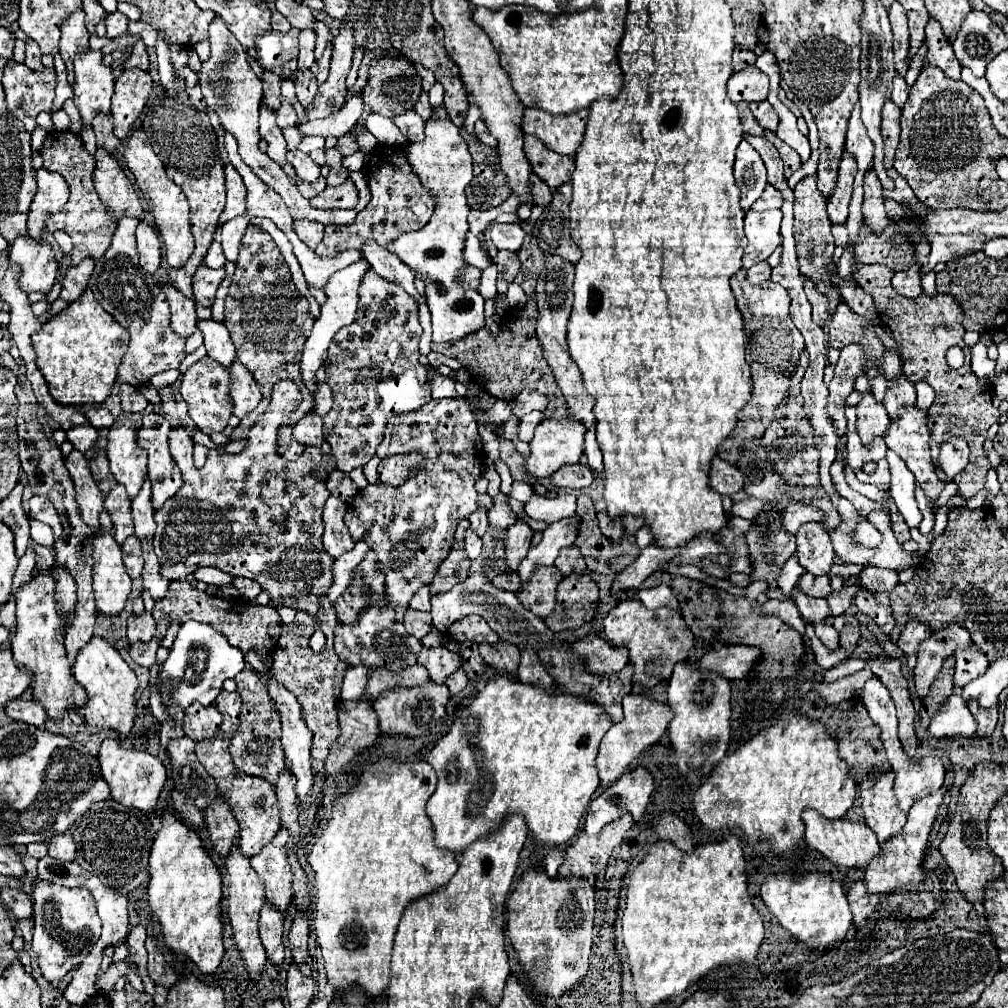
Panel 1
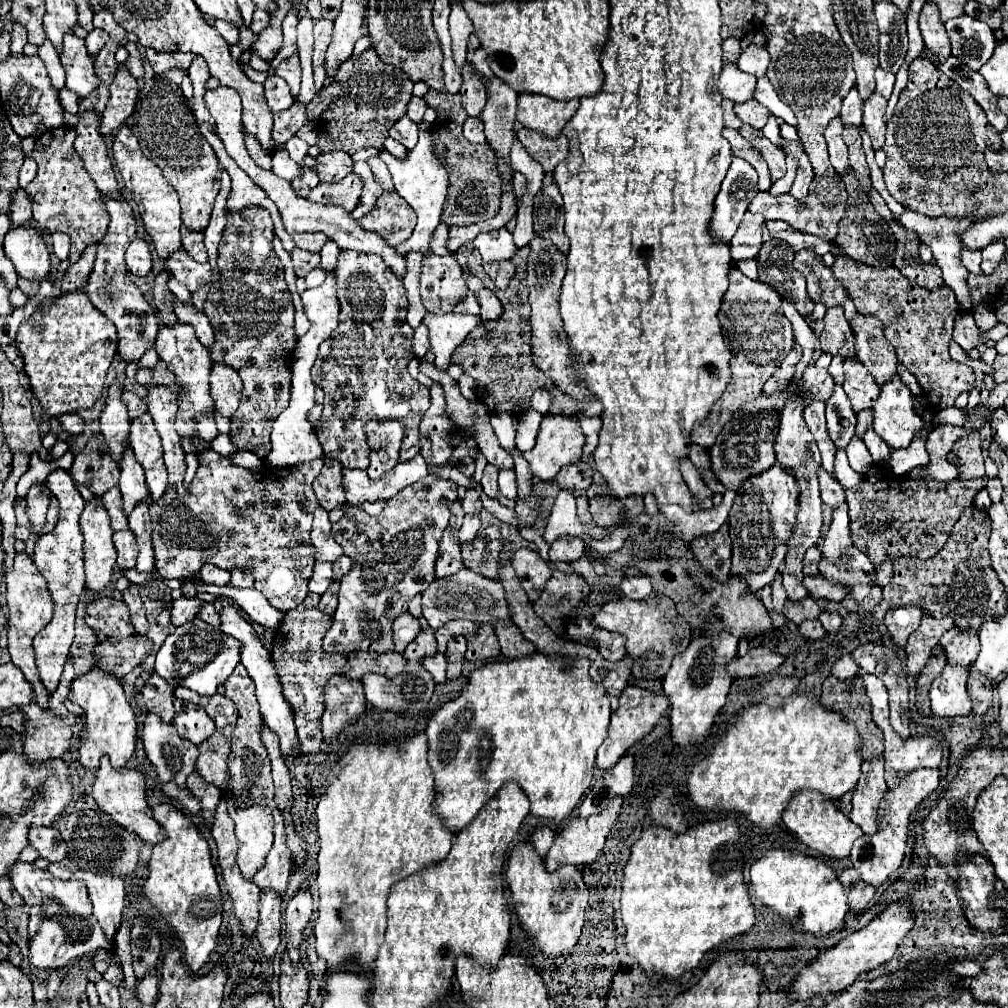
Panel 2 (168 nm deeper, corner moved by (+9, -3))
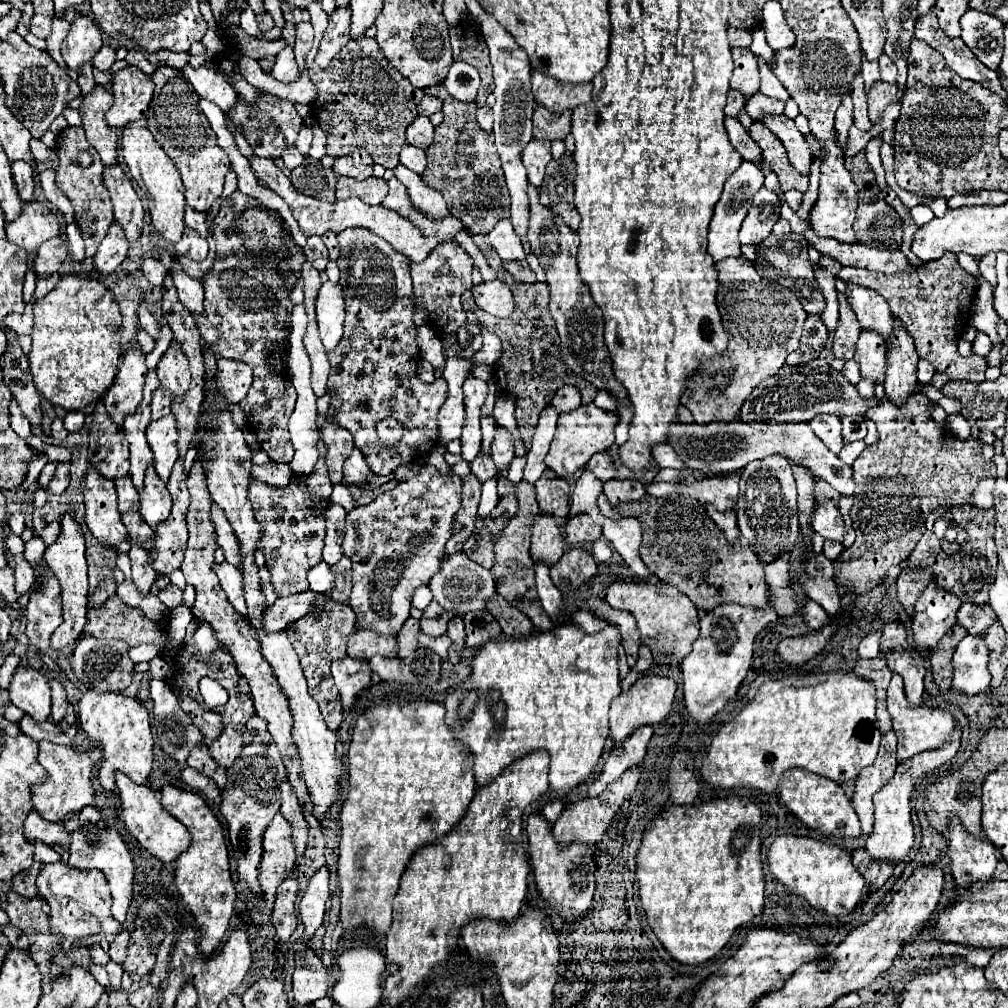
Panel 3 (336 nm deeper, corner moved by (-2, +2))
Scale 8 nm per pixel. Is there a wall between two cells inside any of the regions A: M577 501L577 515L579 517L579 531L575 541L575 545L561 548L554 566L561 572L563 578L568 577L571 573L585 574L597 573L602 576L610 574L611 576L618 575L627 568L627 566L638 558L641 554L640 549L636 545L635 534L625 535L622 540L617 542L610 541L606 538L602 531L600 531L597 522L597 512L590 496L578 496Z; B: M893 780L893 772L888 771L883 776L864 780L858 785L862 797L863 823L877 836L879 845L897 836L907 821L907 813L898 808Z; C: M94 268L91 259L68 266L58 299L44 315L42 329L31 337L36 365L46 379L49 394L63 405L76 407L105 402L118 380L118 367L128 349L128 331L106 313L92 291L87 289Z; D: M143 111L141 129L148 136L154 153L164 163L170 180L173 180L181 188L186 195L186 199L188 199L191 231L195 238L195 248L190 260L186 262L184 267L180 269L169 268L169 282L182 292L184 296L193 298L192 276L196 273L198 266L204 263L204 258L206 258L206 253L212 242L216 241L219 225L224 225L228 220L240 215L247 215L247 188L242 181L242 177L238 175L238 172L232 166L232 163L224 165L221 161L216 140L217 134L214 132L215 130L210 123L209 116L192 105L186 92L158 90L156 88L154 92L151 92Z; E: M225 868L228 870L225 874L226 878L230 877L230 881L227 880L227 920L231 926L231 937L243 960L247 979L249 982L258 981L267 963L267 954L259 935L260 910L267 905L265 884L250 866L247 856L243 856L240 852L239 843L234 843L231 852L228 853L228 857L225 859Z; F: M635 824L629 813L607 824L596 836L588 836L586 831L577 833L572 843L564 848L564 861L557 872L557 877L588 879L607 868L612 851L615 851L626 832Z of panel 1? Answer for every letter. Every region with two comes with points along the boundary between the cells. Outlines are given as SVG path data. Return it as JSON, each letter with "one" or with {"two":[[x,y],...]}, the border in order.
{"A":{"two":[[574,545],[579,549],[588,571]]},"B":"one","C":{"two":[[86,288],[79,297],[63,309],[43,320]]},"D":{"two":[[225,165],[224,209],[219,215],[219,224]]},"E":"one","F":"one"}

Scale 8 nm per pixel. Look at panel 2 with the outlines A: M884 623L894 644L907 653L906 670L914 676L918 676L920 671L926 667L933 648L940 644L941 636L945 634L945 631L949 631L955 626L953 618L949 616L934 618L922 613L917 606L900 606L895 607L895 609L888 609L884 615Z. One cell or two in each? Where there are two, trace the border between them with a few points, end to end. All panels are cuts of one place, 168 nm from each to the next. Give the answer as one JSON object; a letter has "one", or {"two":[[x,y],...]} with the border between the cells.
{"A":{"two":[[923,613],[918,625],[907,637],[904,648]]}}

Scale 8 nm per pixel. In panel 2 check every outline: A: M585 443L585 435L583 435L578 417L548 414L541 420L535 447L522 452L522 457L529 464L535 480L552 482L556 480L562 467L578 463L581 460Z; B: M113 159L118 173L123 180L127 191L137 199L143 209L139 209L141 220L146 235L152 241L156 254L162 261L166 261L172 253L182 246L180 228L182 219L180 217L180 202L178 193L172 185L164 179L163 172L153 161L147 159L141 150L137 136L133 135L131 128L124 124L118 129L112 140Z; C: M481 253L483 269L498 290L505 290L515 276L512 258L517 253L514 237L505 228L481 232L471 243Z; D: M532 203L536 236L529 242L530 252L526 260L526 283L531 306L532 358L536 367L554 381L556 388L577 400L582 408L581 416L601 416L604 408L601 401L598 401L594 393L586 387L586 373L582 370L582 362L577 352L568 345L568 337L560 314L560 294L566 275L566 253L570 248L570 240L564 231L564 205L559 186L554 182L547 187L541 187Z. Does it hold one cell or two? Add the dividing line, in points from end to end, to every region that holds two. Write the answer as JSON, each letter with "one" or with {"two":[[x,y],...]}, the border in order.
{"A":"one","B":"one","C":{"two":[[511,260],[497,261],[484,262]]},"D":{"two":[[536,236],[548,238],[560,252],[565,254]]}}

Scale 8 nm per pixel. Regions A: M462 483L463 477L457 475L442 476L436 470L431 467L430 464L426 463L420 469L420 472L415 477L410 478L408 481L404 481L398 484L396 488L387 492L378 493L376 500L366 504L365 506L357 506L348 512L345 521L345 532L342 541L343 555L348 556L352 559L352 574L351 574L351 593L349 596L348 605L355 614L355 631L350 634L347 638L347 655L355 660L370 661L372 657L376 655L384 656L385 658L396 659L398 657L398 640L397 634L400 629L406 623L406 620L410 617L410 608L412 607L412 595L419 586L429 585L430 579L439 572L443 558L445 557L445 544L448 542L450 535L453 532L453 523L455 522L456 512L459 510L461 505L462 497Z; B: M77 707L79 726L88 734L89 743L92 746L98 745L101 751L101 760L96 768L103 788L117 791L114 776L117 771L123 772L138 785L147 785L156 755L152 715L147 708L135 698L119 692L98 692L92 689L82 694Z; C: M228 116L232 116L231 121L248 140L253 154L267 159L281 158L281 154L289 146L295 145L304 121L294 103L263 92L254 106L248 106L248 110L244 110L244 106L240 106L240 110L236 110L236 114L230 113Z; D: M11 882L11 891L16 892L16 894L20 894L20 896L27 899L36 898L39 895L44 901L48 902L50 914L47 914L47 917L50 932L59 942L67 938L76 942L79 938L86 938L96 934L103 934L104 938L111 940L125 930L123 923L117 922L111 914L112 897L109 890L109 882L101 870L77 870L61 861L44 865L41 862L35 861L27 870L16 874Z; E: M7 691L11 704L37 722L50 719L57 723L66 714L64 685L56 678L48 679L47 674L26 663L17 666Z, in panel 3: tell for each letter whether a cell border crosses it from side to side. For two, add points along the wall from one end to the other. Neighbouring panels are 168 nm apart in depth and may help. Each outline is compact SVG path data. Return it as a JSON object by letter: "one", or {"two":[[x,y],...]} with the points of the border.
{"A":{"two":[[355,631],[368,629],[380,635],[396,637]]},"B":"one","C":"one","D":{"two":[[43,865],[35,877],[35,887],[39,894]]},"E":{"two":[[49,679],[47,684],[50,689],[50,718]]}}

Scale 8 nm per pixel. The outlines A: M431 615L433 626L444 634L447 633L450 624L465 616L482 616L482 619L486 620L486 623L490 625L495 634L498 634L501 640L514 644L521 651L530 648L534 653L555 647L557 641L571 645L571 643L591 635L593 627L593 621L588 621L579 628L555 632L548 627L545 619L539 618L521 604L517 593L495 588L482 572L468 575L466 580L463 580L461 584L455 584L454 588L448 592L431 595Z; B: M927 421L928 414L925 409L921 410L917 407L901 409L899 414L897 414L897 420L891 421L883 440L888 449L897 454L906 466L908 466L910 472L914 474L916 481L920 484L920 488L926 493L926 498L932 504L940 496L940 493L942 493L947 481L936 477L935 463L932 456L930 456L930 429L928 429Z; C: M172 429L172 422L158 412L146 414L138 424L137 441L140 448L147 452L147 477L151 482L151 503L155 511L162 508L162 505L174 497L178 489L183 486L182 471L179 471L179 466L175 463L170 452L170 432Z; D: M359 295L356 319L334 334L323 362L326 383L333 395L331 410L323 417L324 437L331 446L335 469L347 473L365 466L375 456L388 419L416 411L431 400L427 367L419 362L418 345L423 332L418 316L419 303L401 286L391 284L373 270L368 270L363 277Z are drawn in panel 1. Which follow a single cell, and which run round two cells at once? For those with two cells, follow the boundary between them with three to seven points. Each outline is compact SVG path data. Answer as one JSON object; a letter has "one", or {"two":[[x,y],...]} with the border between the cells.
{"A":"one","B":"one","C":"one","D":"one"}

